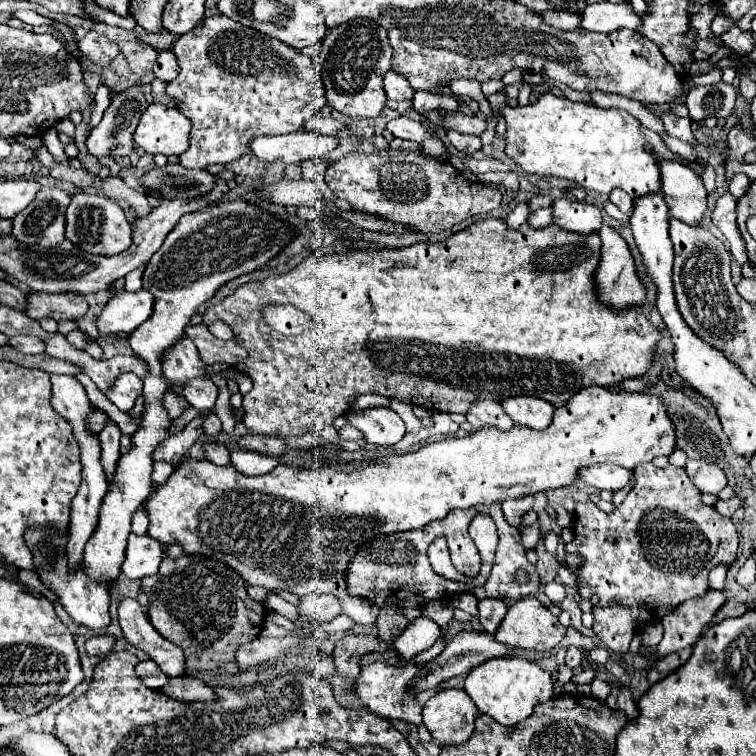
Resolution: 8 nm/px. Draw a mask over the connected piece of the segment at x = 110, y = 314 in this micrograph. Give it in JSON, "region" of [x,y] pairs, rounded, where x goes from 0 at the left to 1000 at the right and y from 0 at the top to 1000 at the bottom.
{"region":[[[146,377],[146,388],[148,393],[130,422],[130,438],[138,443],[175,440],[204,414],[204,390],[193,382],[151,388],[151,377]]]}

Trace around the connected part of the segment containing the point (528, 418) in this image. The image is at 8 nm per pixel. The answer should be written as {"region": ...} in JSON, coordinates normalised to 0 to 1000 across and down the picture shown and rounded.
{"region":[[[675,525],[664,530],[664,538],[683,562],[693,562],[709,570],[722,567],[733,549],[733,536],[717,530],[714,525]]]}

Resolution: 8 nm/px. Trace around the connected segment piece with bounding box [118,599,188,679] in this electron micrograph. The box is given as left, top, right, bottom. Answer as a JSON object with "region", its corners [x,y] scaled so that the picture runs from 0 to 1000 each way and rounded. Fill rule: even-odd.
{"region":[[[161,792],[156,813],[159,813],[159,829],[164,835],[167,848],[175,851],[177,856],[188,858],[212,882],[212,888],[222,898],[249,893],[241,858],[235,858],[235,853],[220,848],[198,827],[193,811],[188,808],[188,803],[180,792]]]}

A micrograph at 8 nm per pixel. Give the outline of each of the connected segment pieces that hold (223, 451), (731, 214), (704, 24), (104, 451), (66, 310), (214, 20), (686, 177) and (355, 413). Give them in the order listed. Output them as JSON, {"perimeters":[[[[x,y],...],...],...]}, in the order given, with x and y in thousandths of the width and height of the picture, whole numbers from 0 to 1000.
{"perimeters":[[[[271,582],[269,594],[271,597],[271,607],[286,615],[296,616],[304,611],[304,598],[296,586]]],[[[963,253],[947,263],[947,274],[942,279],[942,295],[963,316],[966,335],[971,337],[971,343],[979,351],[984,351],[989,345],[989,337],[987,337],[984,316],[981,316],[981,311],[976,306],[976,298],[974,298],[974,263]]],[[[933,5],[923,17],[913,19],[911,24],[915,34],[923,40],[923,48],[926,50],[942,52],[944,57],[950,57],[950,60],[952,60],[955,54],[950,54],[947,49],[939,49],[939,46],[942,46],[942,41],[939,41],[939,28],[942,28],[942,22],[946,22],[947,19],[948,13],[944,8]]],[[[143,557],[143,562],[138,565],[138,570],[130,578],[132,581],[132,610],[138,618],[143,642],[153,626],[153,612],[159,604],[159,578],[161,578],[161,573],[151,557]]],[[[40,388],[34,417],[48,425],[69,419],[74,425],[106,422],[116,411],[116,398],[106,388]]],[[[286,20],[270,25],[262,38],[233,52],[228,67],[238,86],[238,99],[222,110],[220,123],[230,131],[233,144],[254,160],[251,194],[235,205],[235,216],[243,221],[275,221],[312,213],[331,202],[331,187],[336,181],[399,171],[431,139],[423,91],[407,73],[339,38],[315,33],[304,22]]],[[[870,213],[870,221],[876,224],[876,255],[886,274],[886,287],[899,290],[910,298],[926,298],[926,290],[934,282],[934,250],[929,234],[913,226],[913,221],[899,213]]],[[[513,538],[466,541],[460,544],[458,554],[466,565],[476,567],[481,573],[481,581],[492,589],[524,589],[537,573],[534,557]]]]}

